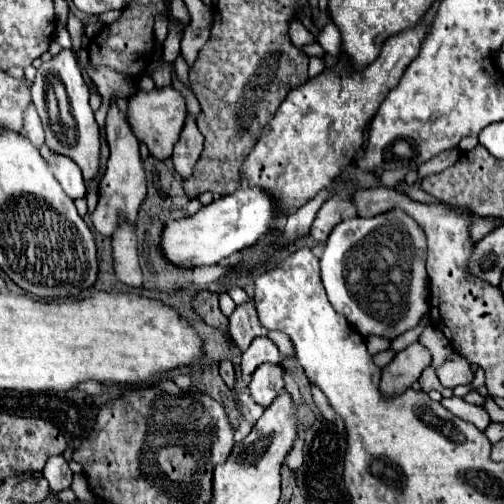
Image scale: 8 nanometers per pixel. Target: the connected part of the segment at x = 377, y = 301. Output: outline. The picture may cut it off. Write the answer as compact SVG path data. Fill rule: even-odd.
M394 208L374 218L354 218L330 232L320 260L330 304L364 336L394 340L428 314L426 234L404 210Z

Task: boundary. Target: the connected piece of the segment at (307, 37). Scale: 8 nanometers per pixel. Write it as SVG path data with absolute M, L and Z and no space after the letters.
M292 18L292 20L290 20L290 30L288 30L288 34L290 34L290 39L298 49L302 49L302 44L314 42L314 36L304 28L304 24L302 24L298 18Z

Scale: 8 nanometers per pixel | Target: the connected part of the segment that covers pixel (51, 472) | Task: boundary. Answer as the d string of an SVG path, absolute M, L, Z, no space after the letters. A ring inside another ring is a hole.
M52 456L46 462L42 474L48 480L52 492L62 492L72 484L72 470L68 468L68 462L64 460L64 456Z

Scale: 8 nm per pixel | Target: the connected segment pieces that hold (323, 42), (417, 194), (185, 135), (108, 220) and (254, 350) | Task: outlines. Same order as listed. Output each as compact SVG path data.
M332 22L326 24L326 26L316 34L316 42L324 48L326 54L338 56L338 52L340 52L340 32L338 32L338 28L336 28Z
M416 182L414 186L408 186L408 184L402 184L404 186L404 194L408 194L412 200L416 200L416 202L426 202L426 204L442 204L440 200L436 200L434 196L430 196L430 194L426 194L422 188L420 188L420 184Z
M188 112L186 122L184 122L184 128L182 128L180 138L174 144L174 152L172 152L174 168L176 168L176 172L182 178L190 176L190 172L192 172L192 168L198 162L198 156L202 152L202 144L204 144L204 138L202 138L202 134L196 128L194 116Z
M116 100L110 102L106 114L106 134L110 146L110 158L106 166L106 174L100 184L100 200L96 210L90 214L90 222L102 236L110 236L118 224L118 216L126 216L128 220L136 220L138 208L146 198L146 180L144 180L144 166L140 160L140 144L130 130L130 124L124 112L116 106Z
M262 336L258 340L254 340L250 344L250 348L242 354L242 362L240 362L240 372L242 374L252 374L262 362L272 362L272 364L280 364L280 352L276 348L276 344Z

